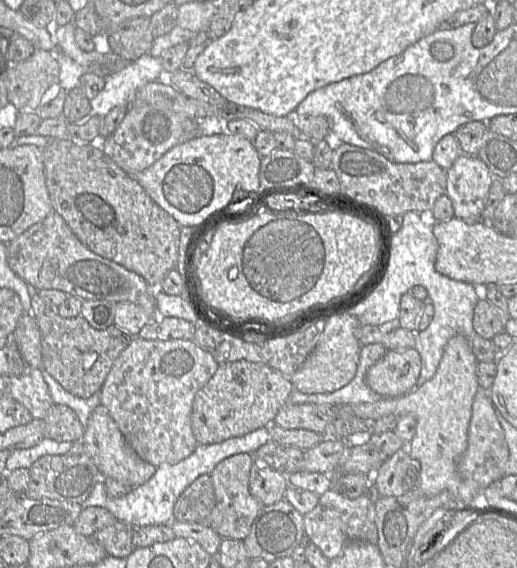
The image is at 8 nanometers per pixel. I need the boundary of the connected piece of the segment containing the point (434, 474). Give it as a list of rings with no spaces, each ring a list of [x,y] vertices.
[[[457,334],[447,342],[435,375],[423,385],[392,399],[345,404],[351,405],[353,414],[361,419],[377,420],[389,414],[398,417],[414,415],[416,432],[407,448],[411,459],[417,460],[420,465],[413,489],[424,495],[433,496],[448,491],[462,503],[471,504],[473,497],[479,491],[484,491],[478,487],[468,487],[457,471],[457,463],[467,449],[472,404],[479,390],[477,362],[469,339]]]

